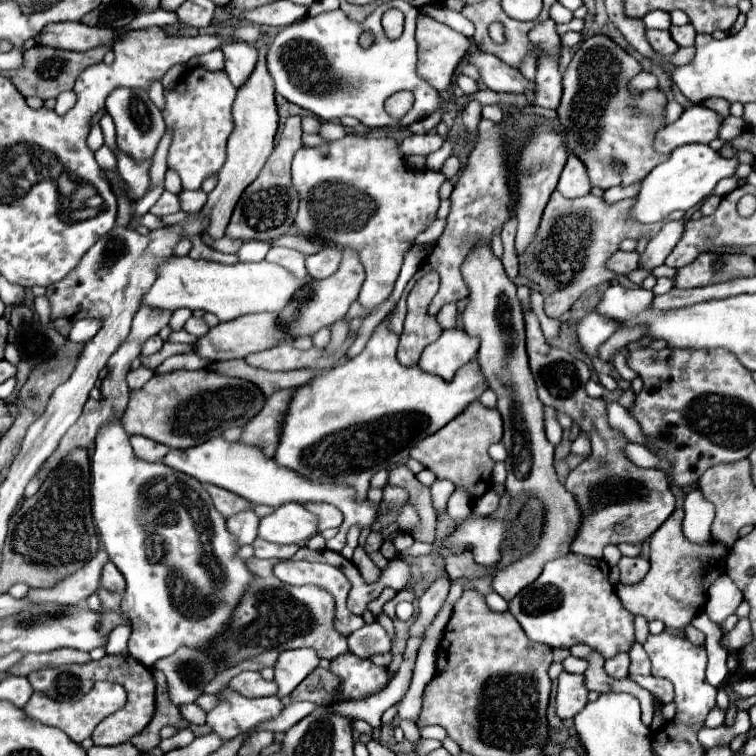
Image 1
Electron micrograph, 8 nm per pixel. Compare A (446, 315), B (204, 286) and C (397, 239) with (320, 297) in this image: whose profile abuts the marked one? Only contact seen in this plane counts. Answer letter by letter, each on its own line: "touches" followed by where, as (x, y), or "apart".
A: apart
B: touches (294, 296)
C: touches (363, 267)

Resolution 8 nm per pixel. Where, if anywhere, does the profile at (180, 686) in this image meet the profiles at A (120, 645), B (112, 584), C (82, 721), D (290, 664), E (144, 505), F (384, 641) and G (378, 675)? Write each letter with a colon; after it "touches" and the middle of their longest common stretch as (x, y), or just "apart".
A: apart
B: apart
C: apart
D: touches (302, 648)
E: touches (221, 630)
F: touches (347, 644)
G: touches (339, 655)

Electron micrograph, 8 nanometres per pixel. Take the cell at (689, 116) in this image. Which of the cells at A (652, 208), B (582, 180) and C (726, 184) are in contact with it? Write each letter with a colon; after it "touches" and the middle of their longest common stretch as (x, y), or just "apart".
A: touches (687, 144)
B: apart
C: apart

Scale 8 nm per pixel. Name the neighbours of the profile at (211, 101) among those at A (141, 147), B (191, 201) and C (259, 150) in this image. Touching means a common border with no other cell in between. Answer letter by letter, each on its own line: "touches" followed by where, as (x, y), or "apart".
A: touches (163, 120)
B: touches (191, 189)
C: touches (231, 132)

